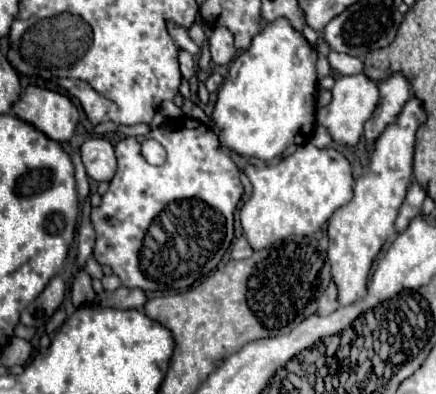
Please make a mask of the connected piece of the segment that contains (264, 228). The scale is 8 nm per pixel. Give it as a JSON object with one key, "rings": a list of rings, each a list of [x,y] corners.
{"rings":[[[310,141],[298,145],[298,149],[278,165],[254,167],[248,163],[244,173],[252,181],[254,193],[240,209],[240,221],[254,251],[288,235],[314,235],[338,207],[352,199],[354,179],[348,159],[332,147],[318,149]]]}

